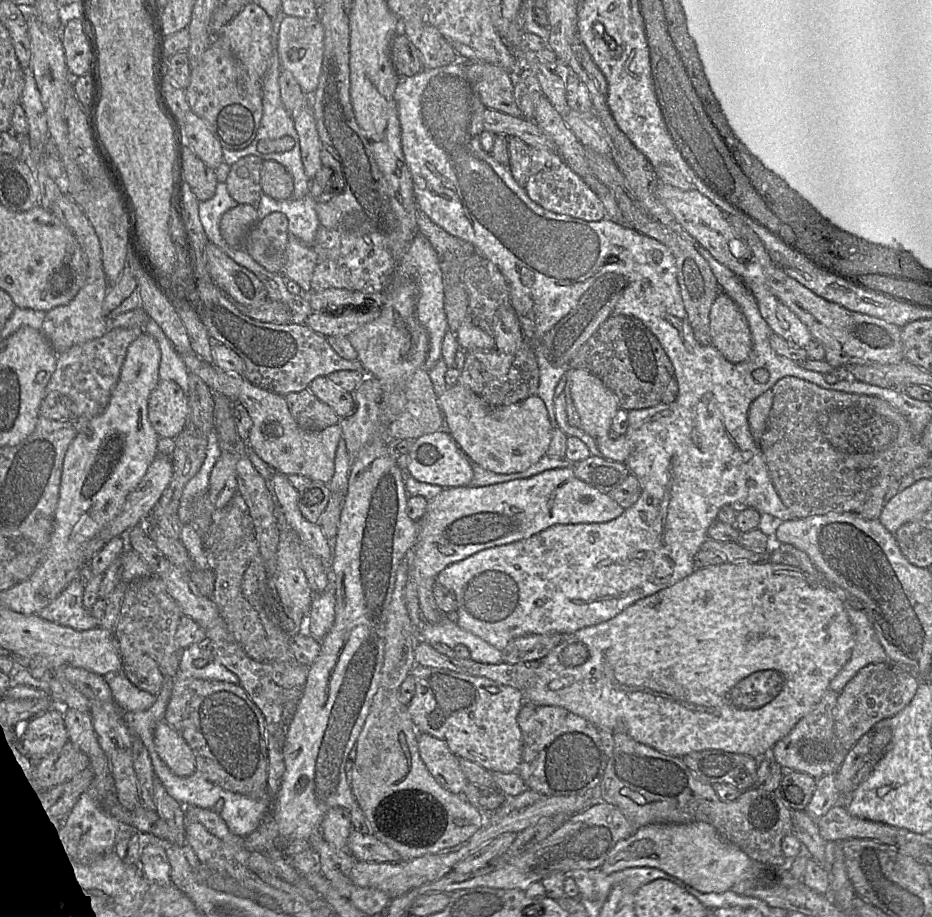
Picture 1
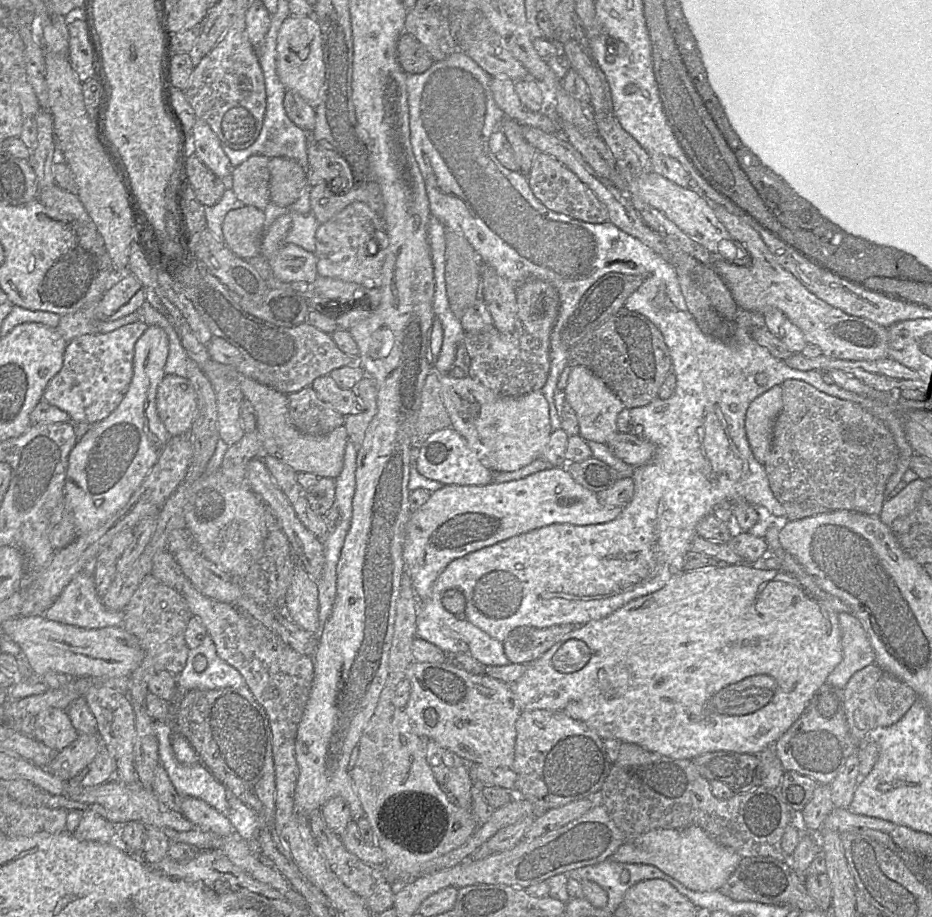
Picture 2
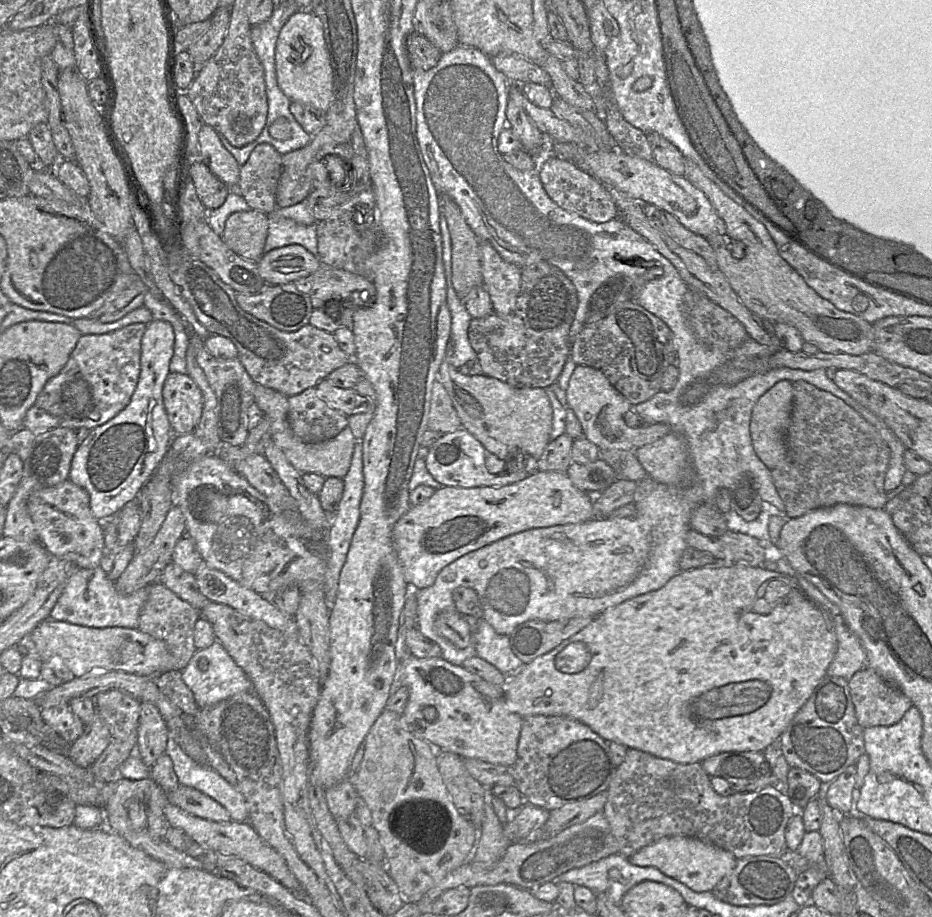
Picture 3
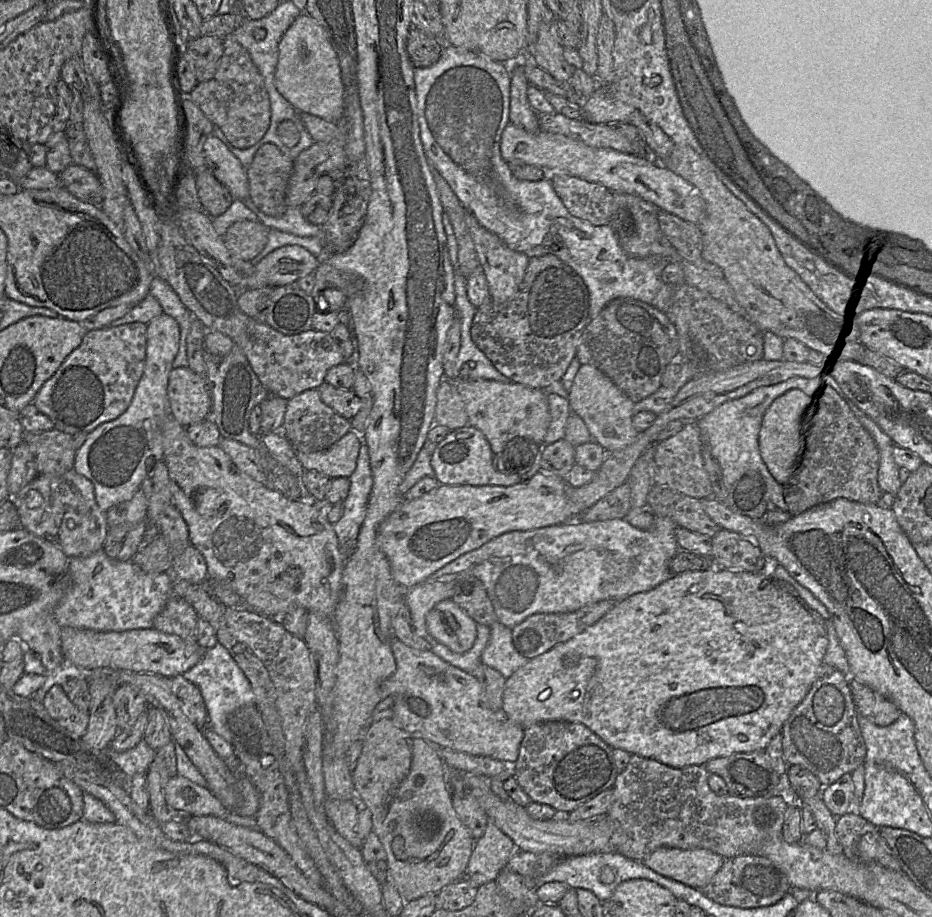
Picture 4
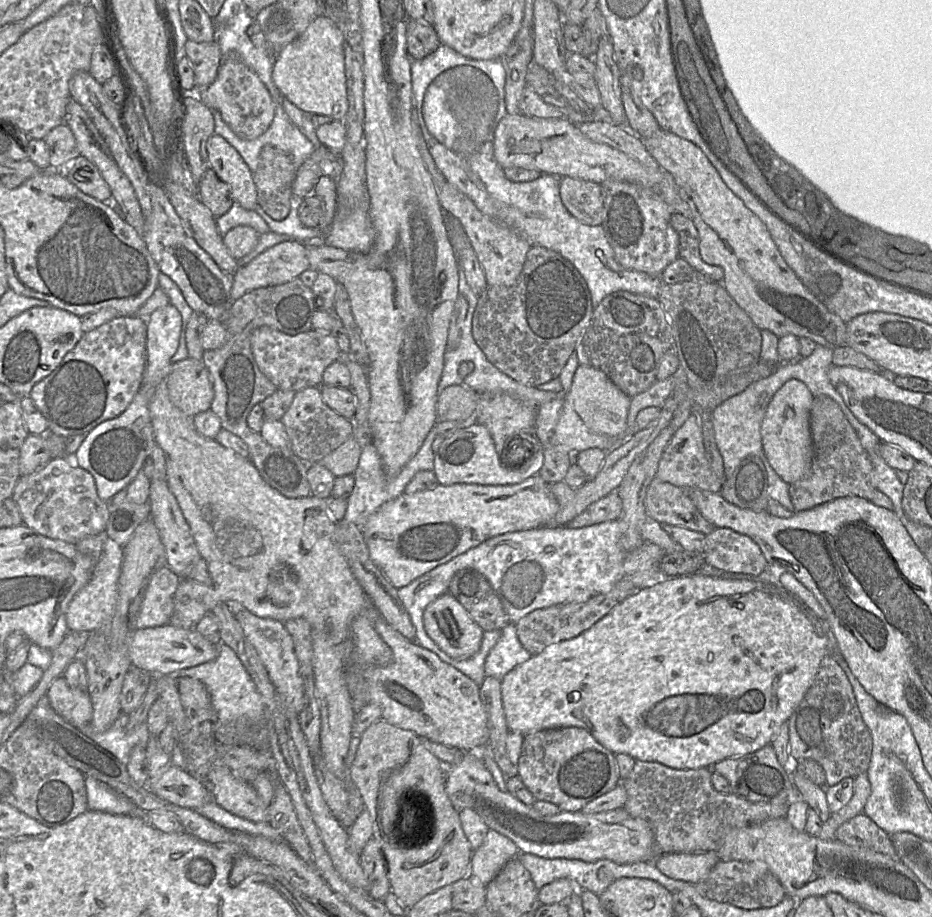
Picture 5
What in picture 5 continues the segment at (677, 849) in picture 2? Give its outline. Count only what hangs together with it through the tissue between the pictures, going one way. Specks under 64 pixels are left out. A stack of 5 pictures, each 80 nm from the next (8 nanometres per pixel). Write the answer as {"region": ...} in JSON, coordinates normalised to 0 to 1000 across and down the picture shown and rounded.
{"region":[[[768,929],[711,930],[702,938],[712,954],[724,960],[748,964],[755,960],[773,939]]]}

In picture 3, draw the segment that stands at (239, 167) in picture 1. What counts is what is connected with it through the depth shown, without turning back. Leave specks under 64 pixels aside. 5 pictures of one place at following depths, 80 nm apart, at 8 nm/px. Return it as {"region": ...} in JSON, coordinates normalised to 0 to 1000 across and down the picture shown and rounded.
{"region":[[[290,157],[277,158],[258,182],[254,207],[266,225],[288,233],[296,227],[296,207],[303,186],[303,169]]]}

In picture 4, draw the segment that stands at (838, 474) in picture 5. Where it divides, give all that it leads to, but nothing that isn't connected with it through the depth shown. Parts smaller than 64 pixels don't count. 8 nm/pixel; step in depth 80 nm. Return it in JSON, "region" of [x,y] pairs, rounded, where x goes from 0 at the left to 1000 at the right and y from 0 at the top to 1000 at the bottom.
{"region":[[[866,427],[863,445],[861,447],[859,504],[857,508],[847,519],[837,525],[840,543],[845,552],[845,558],[850,563],[855,563],[873,553],[891,549],[899,543],[906,543],[927,550],[940,550],[946,540],[946,535],[942,529],[942,511],[943,511],[942,489],[936,477],[927,469],[927,467],[916,456],[912,455],[903,446],[900,439],[892,432],[877,427]]]}

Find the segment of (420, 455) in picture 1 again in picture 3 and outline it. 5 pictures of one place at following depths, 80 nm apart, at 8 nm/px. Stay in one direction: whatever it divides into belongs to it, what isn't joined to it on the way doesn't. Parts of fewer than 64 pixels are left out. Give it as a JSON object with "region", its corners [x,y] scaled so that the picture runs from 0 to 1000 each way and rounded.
{"region":[[[495,466],[487,471],[475,472],[460,489],[456,506],[462,519],[474,530],[487,531],[538,531],[554,527],[564,521],[568,516],[563,513],[548,515],[541,511],[540,517],[525,515],[521,508],[523,492],[518,484],[501,468]]]}

